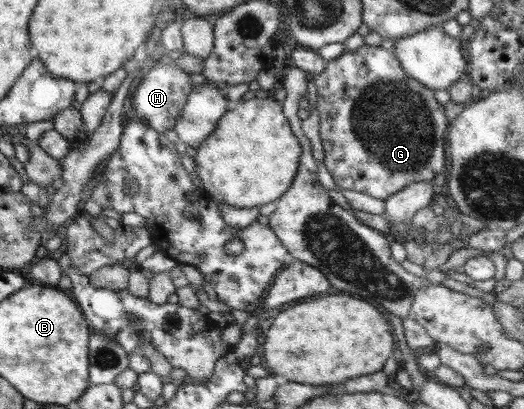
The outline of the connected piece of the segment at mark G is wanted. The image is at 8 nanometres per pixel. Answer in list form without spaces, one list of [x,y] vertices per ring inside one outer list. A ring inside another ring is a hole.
[[[361,45],[361,47],[355,51],[345,51],[339,55],[337,59],[327,61],[325,69],[311,78],[314,80],[317,87],[319,131],[324,149],[324,163],[337,186],[384,200],[387,199],[389,195],[400,192],[401,189],[407,187],[409,184],[423,181],[433,182],[435,176],[443,171],[446,153],[445,138],[449,125],[444,107],[435,99],[434,90],[421,85],[421,82],[414,80],[405,73],[405,70],[401,67],[400,61],[395,57],[392,50],[387,50],[381,46]]]

